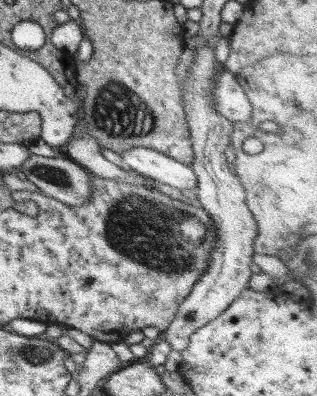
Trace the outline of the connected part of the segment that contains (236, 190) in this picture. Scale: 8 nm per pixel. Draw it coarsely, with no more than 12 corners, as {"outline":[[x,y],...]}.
{"outline":[[217,39],[196,50],[184,110],[217,248],[161,339],[190,336],[248,287],[258,226],[214,109]]}

